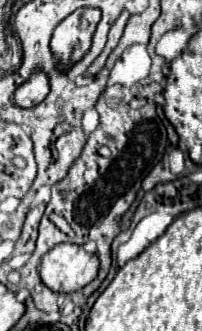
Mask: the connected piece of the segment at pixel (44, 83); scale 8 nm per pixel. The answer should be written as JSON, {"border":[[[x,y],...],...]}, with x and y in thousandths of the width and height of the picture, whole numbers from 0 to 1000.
{"border":[[[188,211],[149,224],[149,236],[79,272],[79,314],[109,326],[178,320],[178,308],[208,308],[248,278],[248,236],[228,218]]]}

